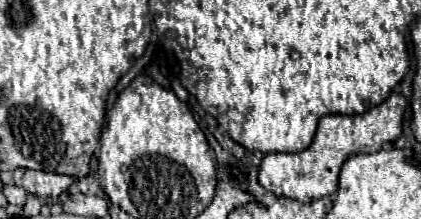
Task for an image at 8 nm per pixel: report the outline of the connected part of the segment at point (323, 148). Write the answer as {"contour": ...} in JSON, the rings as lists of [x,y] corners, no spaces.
{"contour":[[[391,94],[379,106],[373,106],[365,114],[343,116],[327,114],[319,120],[317,134],[309,148],[301,152],[271,152],[265,154],[259,166],[259,184],[271,190],[275,196],[293,198],[297,202],[311,202],[313,198],[329,196],[337,190],[337,178],[343,162],[361,152],[377,152],[385,142],[395,142],[401,136],[401,120],[405,110],[405,98]]]}

